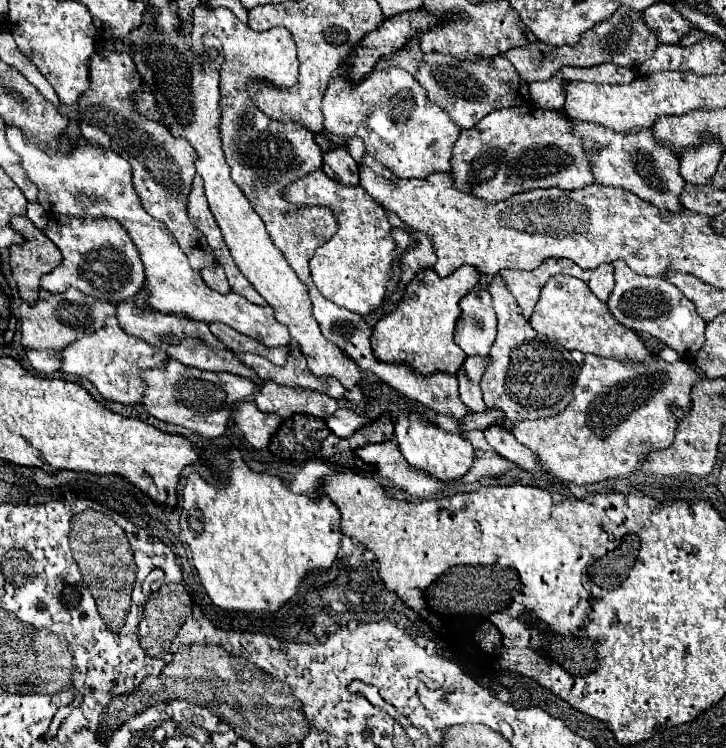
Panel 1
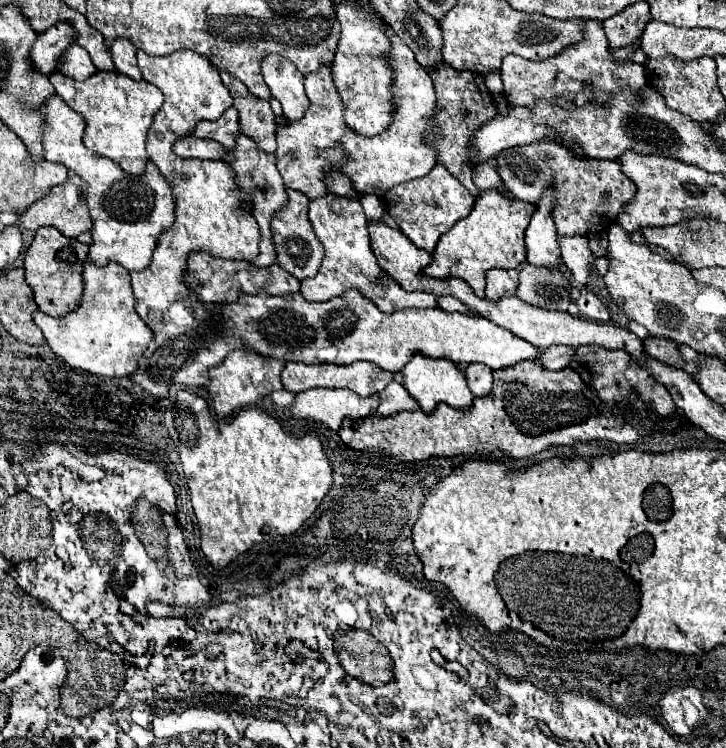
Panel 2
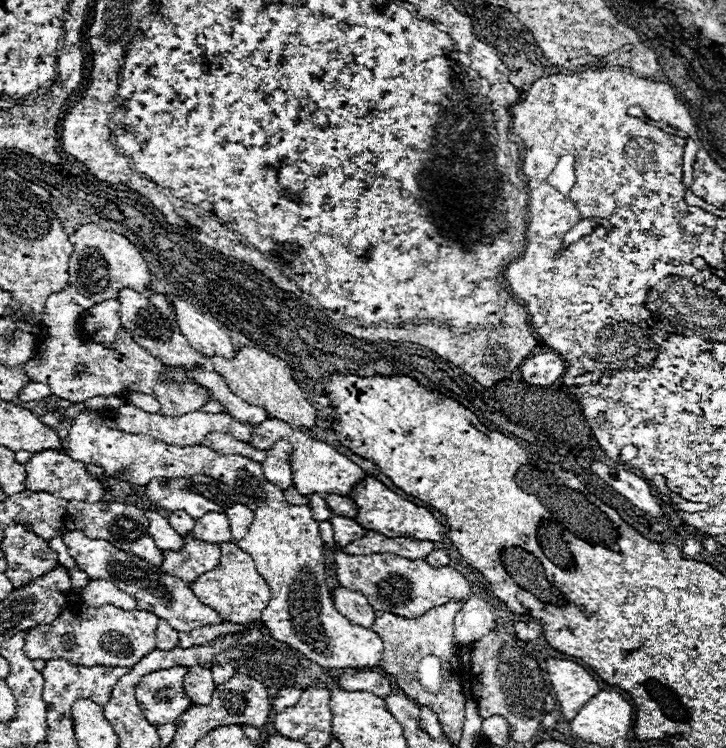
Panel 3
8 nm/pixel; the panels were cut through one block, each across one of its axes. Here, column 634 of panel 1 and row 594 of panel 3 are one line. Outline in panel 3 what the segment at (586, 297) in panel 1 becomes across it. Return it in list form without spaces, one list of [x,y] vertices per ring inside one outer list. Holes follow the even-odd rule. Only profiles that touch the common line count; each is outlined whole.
[[[338,588],[332,592],[332,598],[336,602],[336,608],[340,610],[340,614],[344,614],[352,624],[362,626],[362,628],[370,628],[376,614],[372,610],[372,606],[366,602],[366,598],[354,590],[348,588]]]

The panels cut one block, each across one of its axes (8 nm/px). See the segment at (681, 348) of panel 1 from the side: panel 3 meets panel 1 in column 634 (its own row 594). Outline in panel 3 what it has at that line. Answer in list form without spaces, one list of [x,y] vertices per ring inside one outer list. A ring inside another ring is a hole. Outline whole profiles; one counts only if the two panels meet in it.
[[[90,410],[80,412],[72,422],[72,432],[68,432],[68,454],[84,464],[100,464],[106,470],[106,476],[122,478],[126,482],[146,486],[152,478],[178,478],[178,476],[194,476],[194,474],[208,474],[210,478],[220,478],[220,482],[226,482],[234,488],[238,502],[248,506],[254,512],[254,522],[250,524],[248,534],[238,542],[238,546],[252,556],[256,570],[266,578],[266,582],[272,586],[272,602],[264,608],[264,614],[260,620],[272,630],[272,638],[280,642],[288,642],[288,646],[296,646],[306,658],[312,658],[312,662],[328,668],[374,668],[378,666],[378,660],[382,658],[382,640],[380,636],[370,628],[358,628],[352,626],[348,618],[344,618],[332,600],[332,594],[326,586],[326,564],[324,564],[324,542],[320,538],[318,522],[312,516],[310,506],[294,506],[284,500],[284,492],[280,486],[270,484],[264,478],[262,466],[250,458],[244,456],[220,456],[214,450],[206,446],[170,446],[166,442],[154,440],[152,436],[144,434],[126,434],[120,430],[112,430],[104,426],[102,412]]]

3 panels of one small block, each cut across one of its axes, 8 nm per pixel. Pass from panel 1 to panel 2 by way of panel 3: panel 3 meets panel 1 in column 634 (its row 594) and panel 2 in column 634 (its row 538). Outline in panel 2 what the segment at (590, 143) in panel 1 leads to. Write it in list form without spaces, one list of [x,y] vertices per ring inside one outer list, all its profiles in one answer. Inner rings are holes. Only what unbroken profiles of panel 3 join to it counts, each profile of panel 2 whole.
[[[586,20],[584,40],[576,46],[564,48],[558,56],[550,60],[530,62],[522,60],[520,56],[506,56],[500,74],[504,82],[506,100],[512,106],[524,106],[530,110],[534,110],[536,100],[540,98],[546,98],[548,102],[562,108],[574,108],[586,104],[606,106],[616,92],[624,88],[640,92],[648,84],[642,64],[616,62],[614,56],[610,56],[608,40],[606,34],[602,32],[602,22],[598,20]]]

